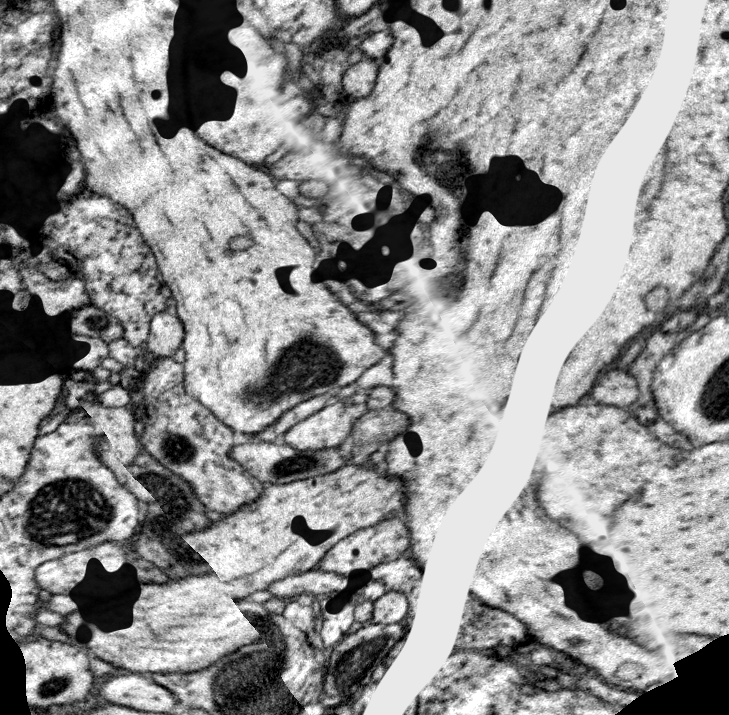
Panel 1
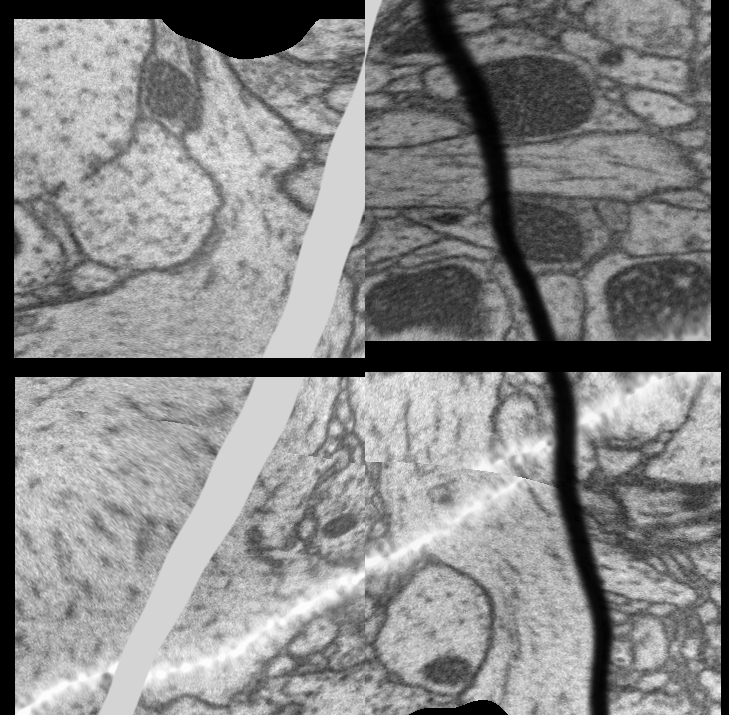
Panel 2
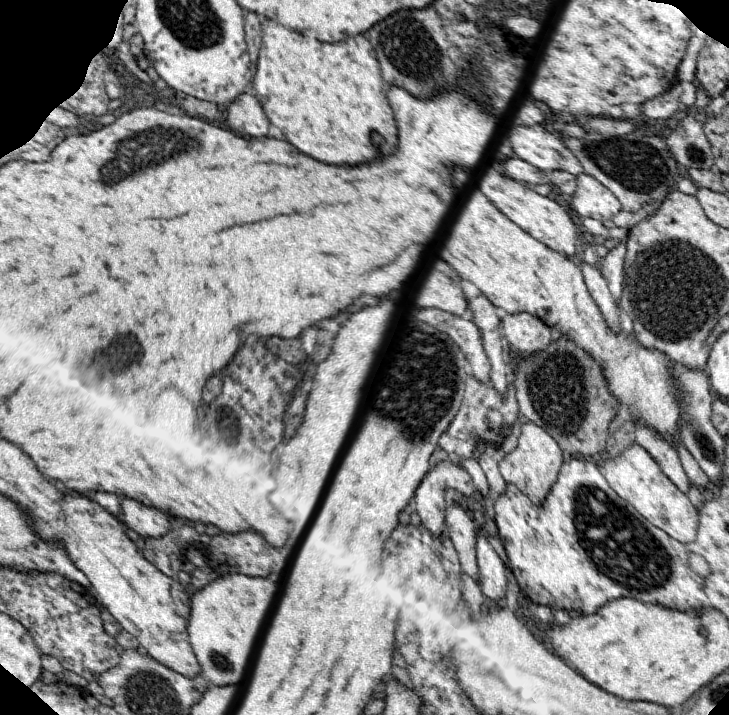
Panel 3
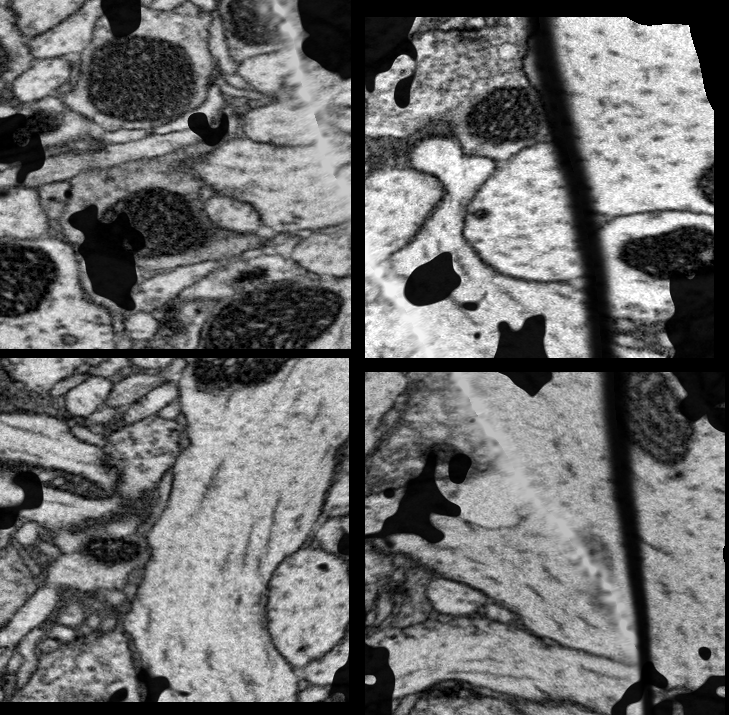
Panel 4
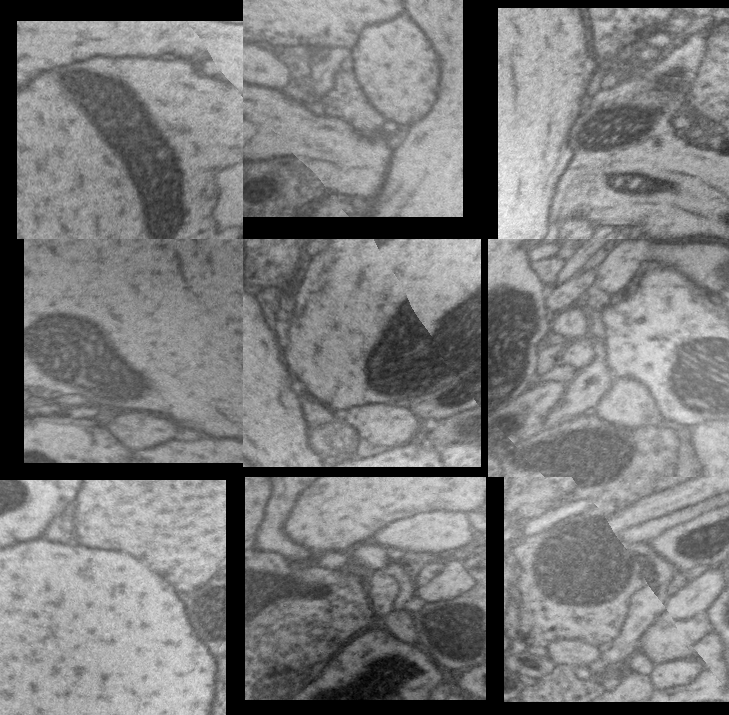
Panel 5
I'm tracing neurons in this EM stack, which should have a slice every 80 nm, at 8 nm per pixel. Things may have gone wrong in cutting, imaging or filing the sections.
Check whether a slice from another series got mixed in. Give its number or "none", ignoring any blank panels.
none

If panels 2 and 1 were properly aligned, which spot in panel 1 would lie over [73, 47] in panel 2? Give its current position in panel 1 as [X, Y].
[702, 555]

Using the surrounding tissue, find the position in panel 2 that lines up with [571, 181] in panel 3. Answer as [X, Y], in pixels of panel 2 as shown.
[418, 80]

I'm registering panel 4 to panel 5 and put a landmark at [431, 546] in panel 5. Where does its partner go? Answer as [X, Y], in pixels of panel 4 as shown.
[284, 109]

